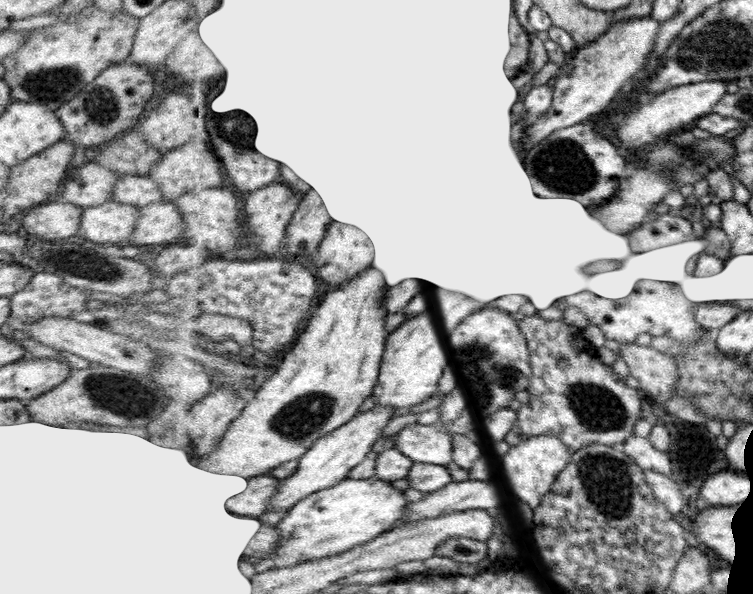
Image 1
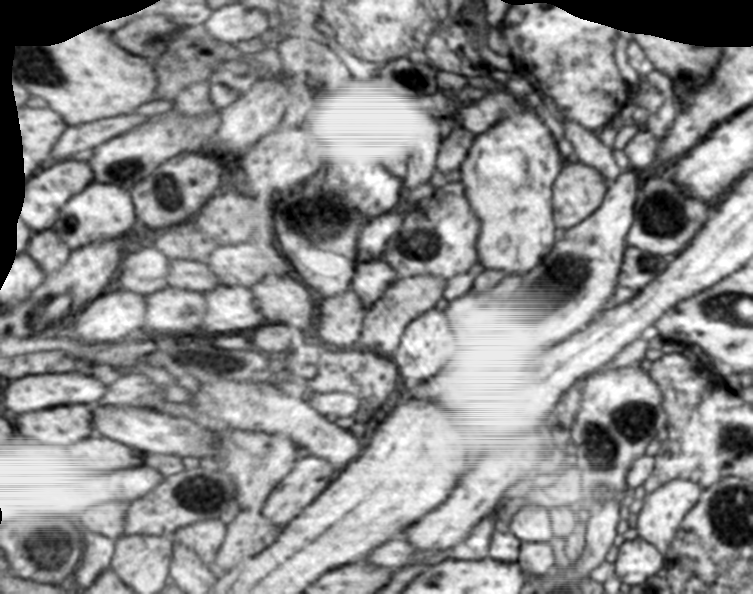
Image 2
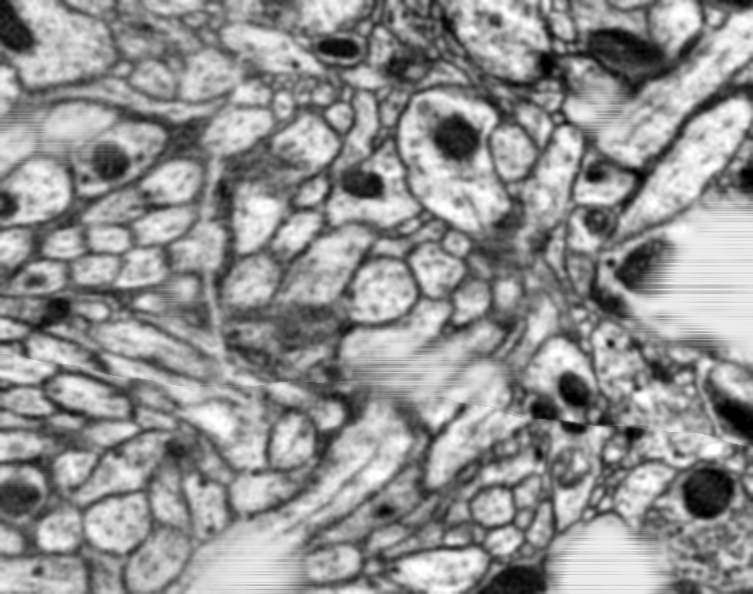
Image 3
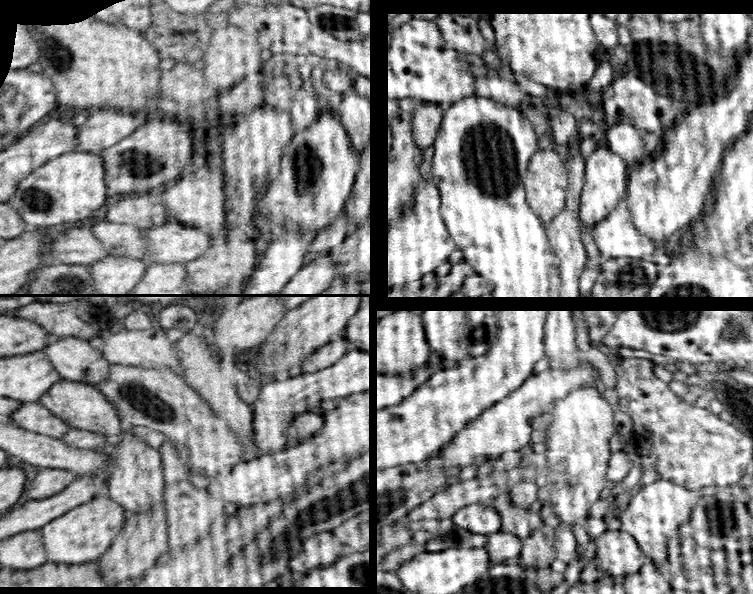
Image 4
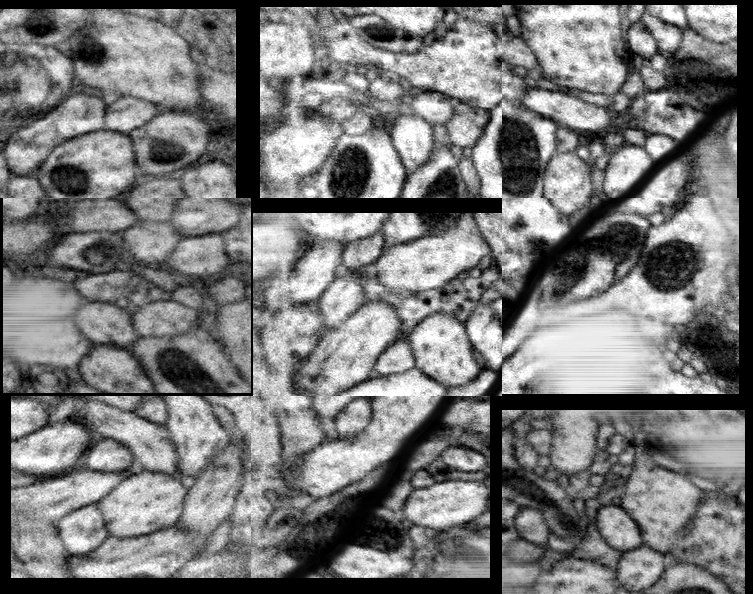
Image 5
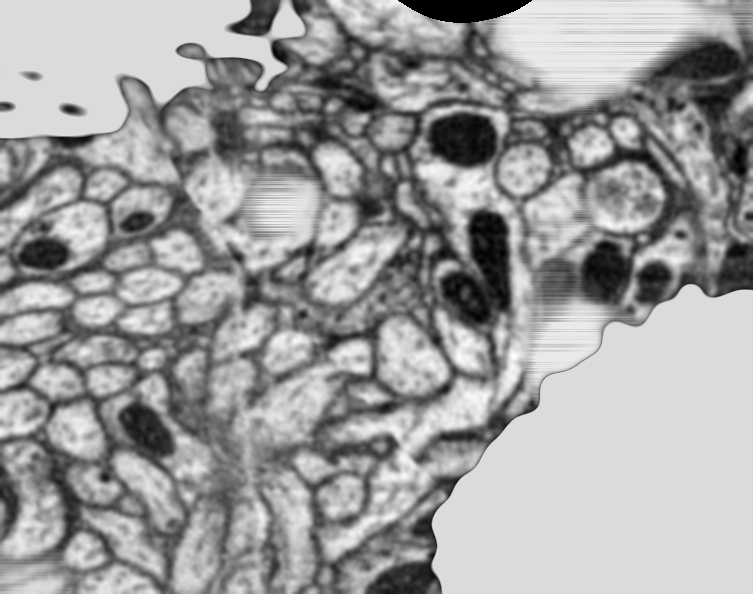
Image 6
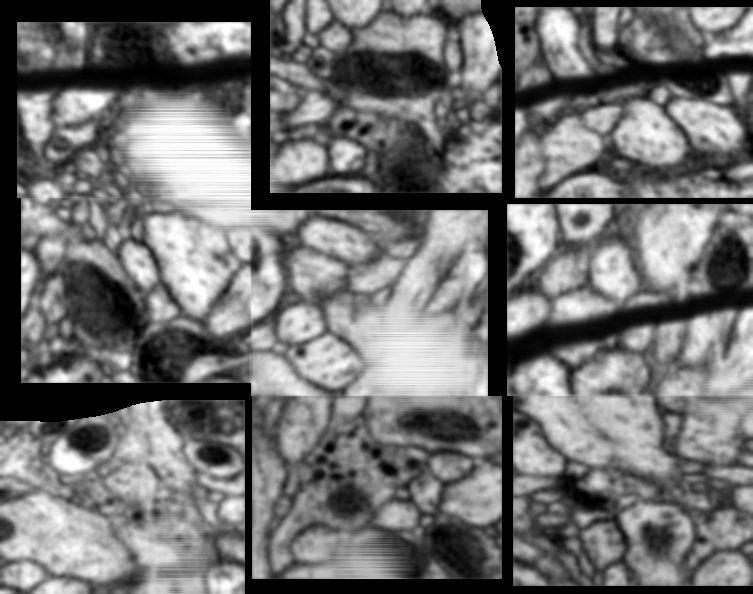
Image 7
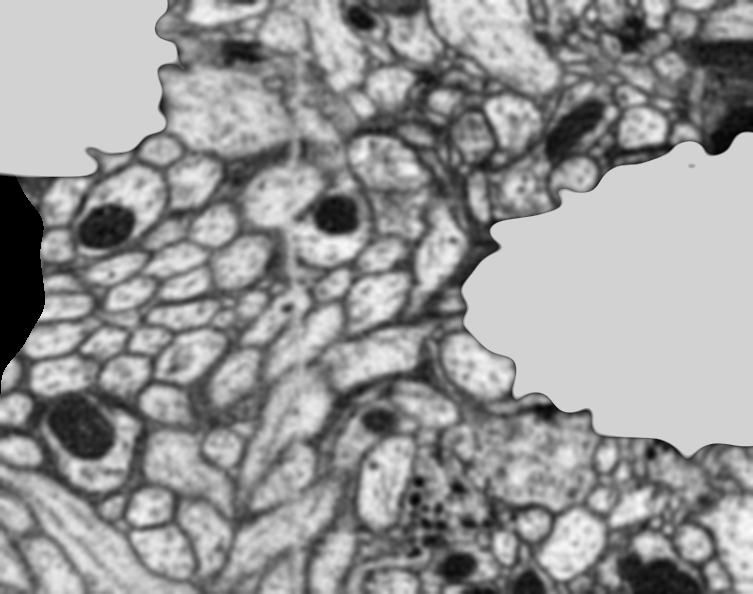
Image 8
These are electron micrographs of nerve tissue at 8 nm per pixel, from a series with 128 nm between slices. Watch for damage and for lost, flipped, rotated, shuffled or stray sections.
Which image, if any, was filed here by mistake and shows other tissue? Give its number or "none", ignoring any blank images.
none

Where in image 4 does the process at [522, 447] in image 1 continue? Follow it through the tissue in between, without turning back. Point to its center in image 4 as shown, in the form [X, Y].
[653, 517]

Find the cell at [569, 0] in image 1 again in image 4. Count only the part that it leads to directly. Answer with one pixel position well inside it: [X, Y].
[675, 58]

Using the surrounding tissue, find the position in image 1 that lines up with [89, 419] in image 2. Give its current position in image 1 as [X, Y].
[0, 311]

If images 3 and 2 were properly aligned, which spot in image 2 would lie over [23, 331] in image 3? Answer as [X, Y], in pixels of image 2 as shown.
[75, 390]

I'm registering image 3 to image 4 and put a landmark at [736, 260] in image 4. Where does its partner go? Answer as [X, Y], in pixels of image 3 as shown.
[696, 202]

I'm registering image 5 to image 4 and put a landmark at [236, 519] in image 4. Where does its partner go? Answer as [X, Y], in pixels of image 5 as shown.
[276, 505]

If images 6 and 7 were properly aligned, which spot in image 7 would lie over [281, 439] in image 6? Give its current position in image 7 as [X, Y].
[521, 185]

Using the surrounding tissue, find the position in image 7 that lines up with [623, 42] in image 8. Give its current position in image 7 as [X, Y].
[290, 65]

